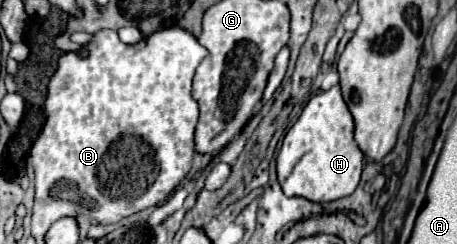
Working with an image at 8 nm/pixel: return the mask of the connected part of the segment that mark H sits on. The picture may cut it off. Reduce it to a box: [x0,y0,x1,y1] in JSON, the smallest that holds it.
[276,86,364,202]

